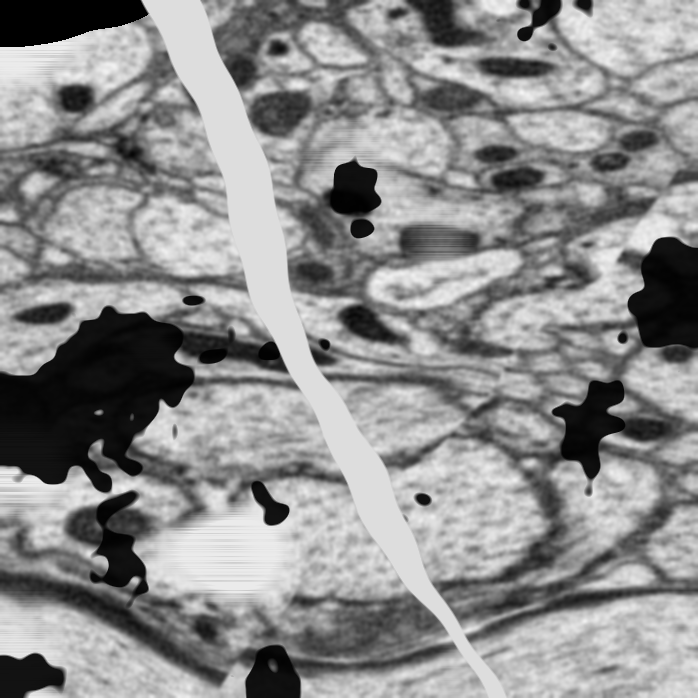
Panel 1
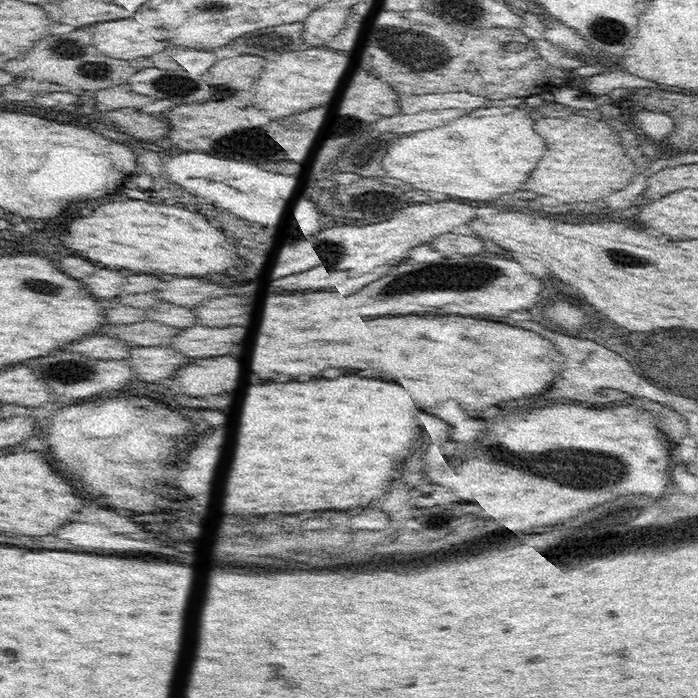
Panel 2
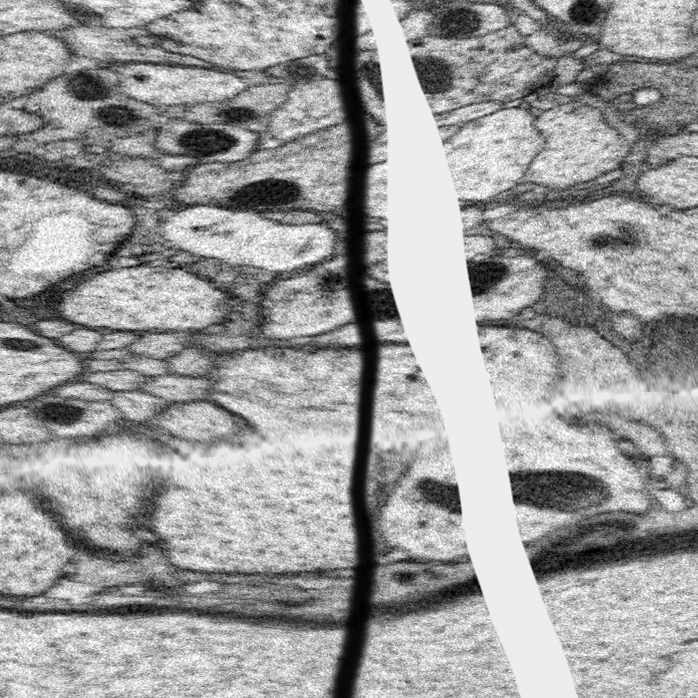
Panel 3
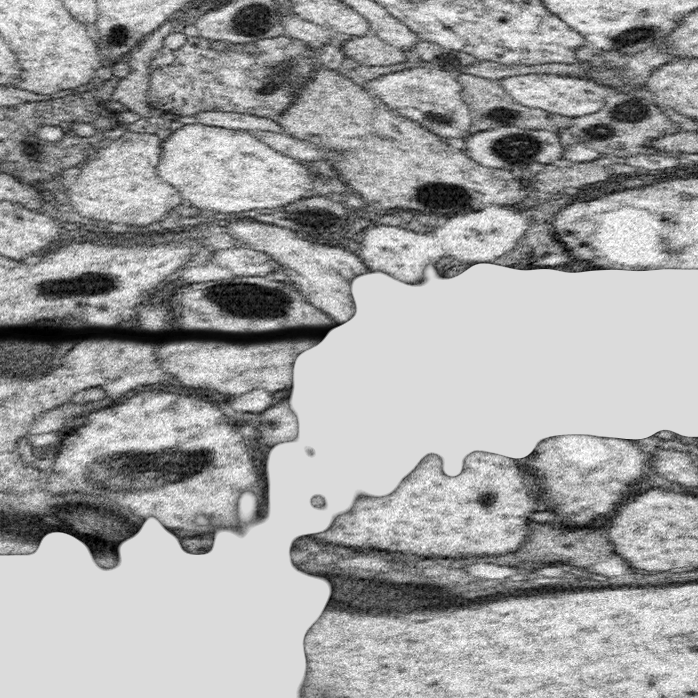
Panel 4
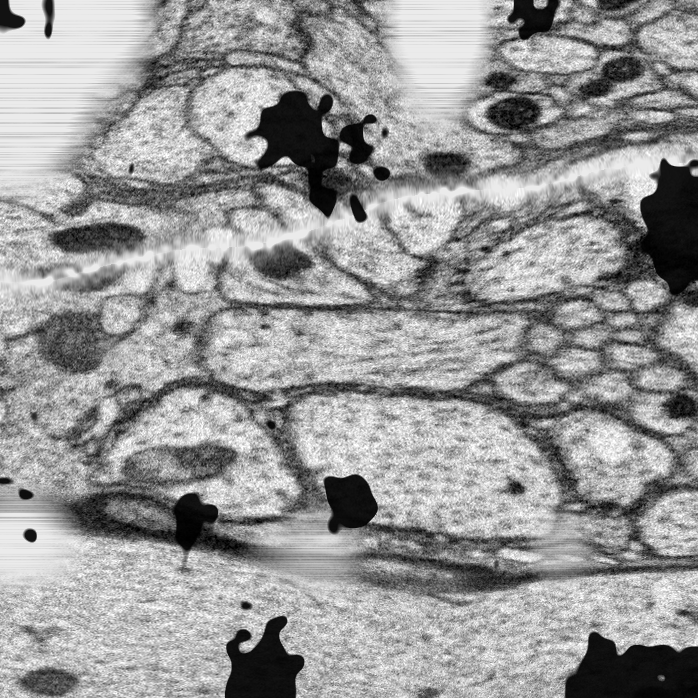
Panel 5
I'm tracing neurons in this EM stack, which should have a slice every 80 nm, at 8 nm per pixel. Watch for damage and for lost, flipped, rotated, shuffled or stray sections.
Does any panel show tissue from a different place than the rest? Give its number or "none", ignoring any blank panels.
none

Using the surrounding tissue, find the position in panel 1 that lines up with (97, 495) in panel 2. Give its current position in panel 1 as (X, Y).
(625, 541)

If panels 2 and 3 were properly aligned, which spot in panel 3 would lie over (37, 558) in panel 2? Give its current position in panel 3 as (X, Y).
(32, 620)

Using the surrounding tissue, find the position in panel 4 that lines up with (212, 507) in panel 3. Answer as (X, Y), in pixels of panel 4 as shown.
(469, 478)

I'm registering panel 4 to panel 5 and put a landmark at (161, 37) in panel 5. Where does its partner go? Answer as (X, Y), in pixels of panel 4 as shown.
(130, 82)

